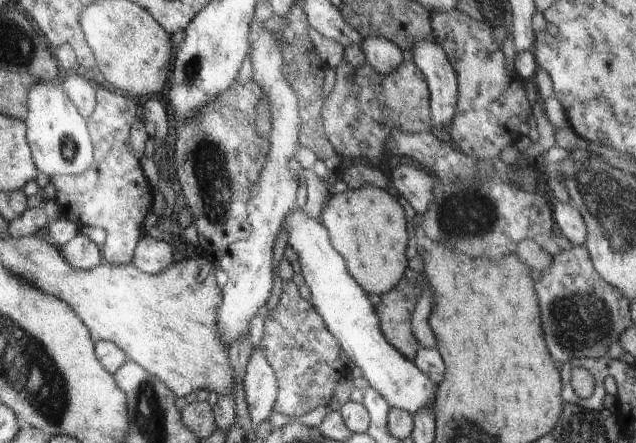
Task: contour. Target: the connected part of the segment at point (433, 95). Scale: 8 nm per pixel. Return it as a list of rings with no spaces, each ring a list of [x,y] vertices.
[[[416,41],[410,49],[413,61],[425,76],[430,93],[429,113],[433,129],[445,129],[455,115],[458,100],[458,83],[445,51],[436,41]]]

